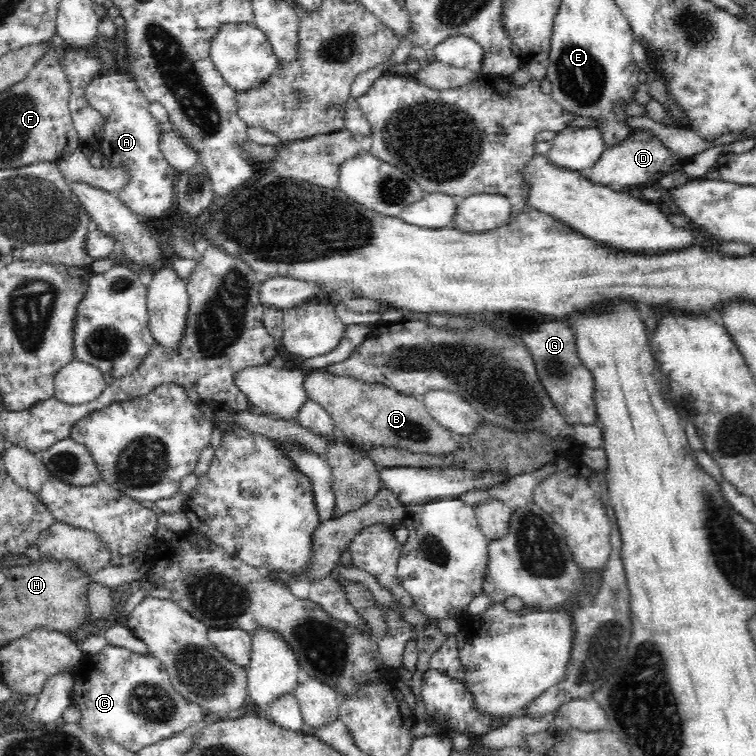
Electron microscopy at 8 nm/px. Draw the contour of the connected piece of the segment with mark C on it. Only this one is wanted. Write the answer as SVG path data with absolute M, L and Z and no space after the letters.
M108 645L94 656L84 655L83 660L74 669L73 675L75 685L71 690L72 704L81 709L82 718L79 722L89 732L113 736L134 752L140 752L147 746L154 746L197 724L205 717L206 710L197 702L182 696L182 693L174 688L167 668L150 653L140 654L122 646Z

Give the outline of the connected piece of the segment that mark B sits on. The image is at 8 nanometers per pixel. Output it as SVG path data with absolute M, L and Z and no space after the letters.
M321 369L308 372L305 389L308 398L328 411L336 431L345 441L366 447L399 447L410 452L428 454L450 453L457 448L460 436L434 420L421 396L398 392L378 382L336 376Z

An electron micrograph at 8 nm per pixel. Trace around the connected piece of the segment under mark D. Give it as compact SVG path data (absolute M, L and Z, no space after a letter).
M640 131L635 137L621 145L605 148L600 158L590 166L590 170L586 168L582 171L582 175L598 186L610 187L618 191L630 185L644 184L651 180L657 181L665 172L683 163L681 158L675 157L666 147L662 146L662 143L652 136L652 133Z

